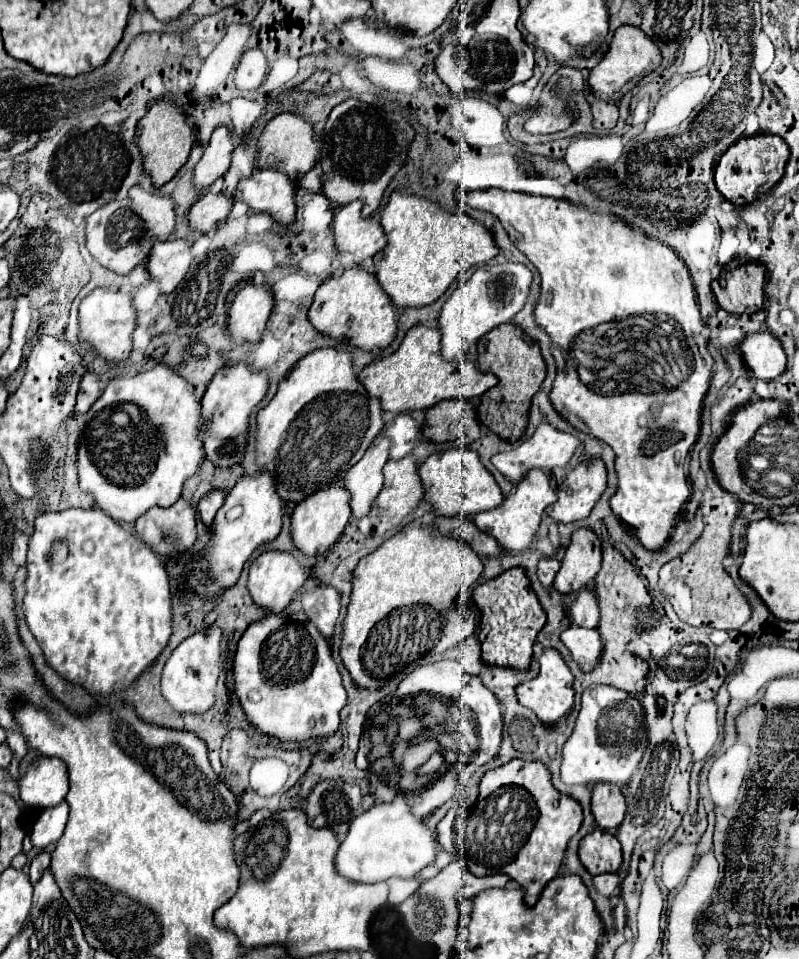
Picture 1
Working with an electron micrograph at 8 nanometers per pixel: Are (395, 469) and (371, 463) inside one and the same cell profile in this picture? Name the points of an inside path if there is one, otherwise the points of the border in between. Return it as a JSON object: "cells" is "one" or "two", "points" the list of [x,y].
{"cells":"two","points":[[358,520],[370,511],[371,505],[382,491],[383,469],[389,459]]}

